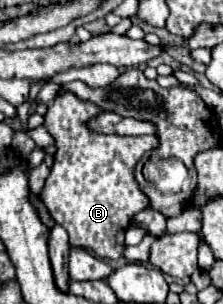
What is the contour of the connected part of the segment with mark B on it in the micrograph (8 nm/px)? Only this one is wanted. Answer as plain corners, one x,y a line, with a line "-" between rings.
64,93
64,97
56,97
44,115
44,127
56,139
56,155
50,175
44,181
42,189
42,203
46,205
54,223
66,229
70,247
80,247
96,253
98,257
106,259
120,259
124,251
124,233
130,225
130,217
148,207
148,199
140,193
140,187
134,181
134,165
136,161
150,149
158,145
156,135
142,135
142,137
120,137
120,135
98,135
88,131
84,125
90,117
102,113
96,105
84,105
84,101
76,101
72,93

